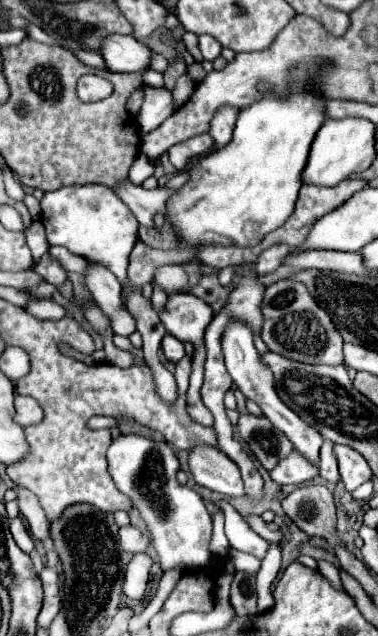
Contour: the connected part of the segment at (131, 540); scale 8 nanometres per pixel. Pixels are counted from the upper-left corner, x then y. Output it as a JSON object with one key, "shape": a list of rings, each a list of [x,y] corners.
{"shape":[[[125,526],[119,530],[119,536],[121,536],[121,546],[127,550],[127,552],[147,552],[149,544],[151,544],[151,538],[147,534],[141,534],[137,528],[133,526]]]}

